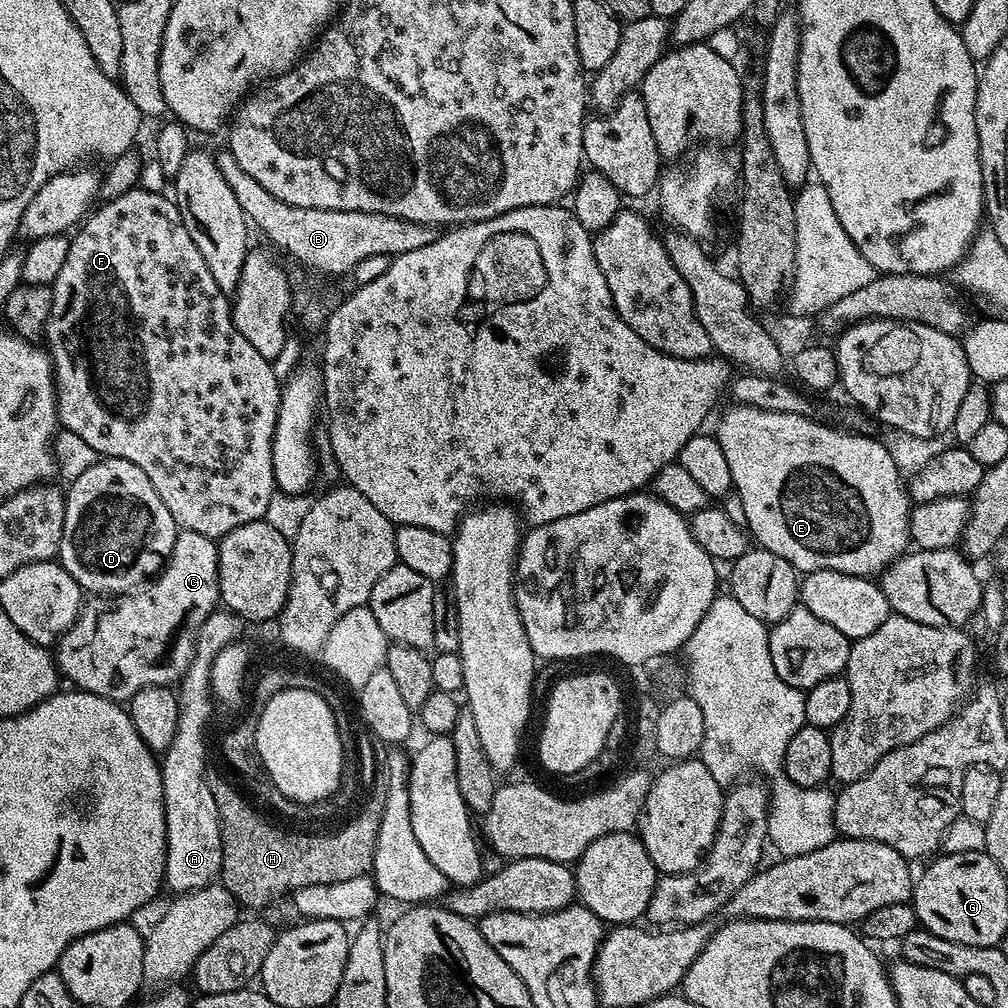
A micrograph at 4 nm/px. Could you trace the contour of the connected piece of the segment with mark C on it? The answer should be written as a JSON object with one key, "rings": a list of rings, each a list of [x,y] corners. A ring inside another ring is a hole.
{"rings":[[[183,530],[177,531],[176,541],[172,547],[172,553],[168,555],[168,559],[162,571],[151,582],[145,583],[139,590],[133,591],[131,594],[121,594],[119,596],[96,596],[95,598],[81,607],[78,618],[65,632],[63,632],[54,645],[54,659],[57,669],[65,681],[69,680],[69,685],[75,686],[79,691],[89,692],[90,694],[98,694],[107,700],[114,700],[117,702],[127,702],[132,699],[134,694],[138,694],[138,690],[142,690],[146,686],[162,686],[167,684],[169,686],[175,685],[183,676],[185,670],[188,668],[188,663],[192,661],[193,649],[188,648],[172,648],[168,652],[168,647],[172,644],[172,639],[176,636],[176,631],[180,627],[192,628],[197,627],[198,621],[203,622],[210,612],[217,611],[220,604],[220,587],[218,586],[218,550],[216,549],[217,541],[212,540],[206,534],[194,534],[193,532],[186,532]],[[191,612],[196,612],[197,620],[194,617],[188,616]]]}

